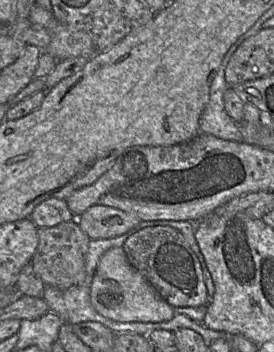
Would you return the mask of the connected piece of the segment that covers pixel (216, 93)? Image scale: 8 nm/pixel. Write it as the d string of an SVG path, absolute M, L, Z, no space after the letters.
M219 66L211 82L208 101L199 117L199 132L221 140L243 142L238 125L229 117L224 108L223 96L228 88L224 78L226 66Z

